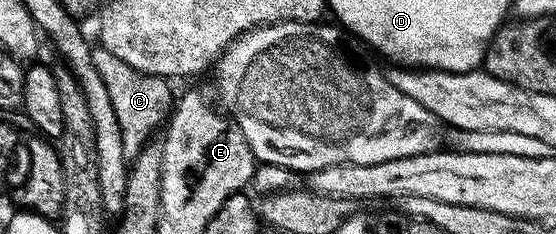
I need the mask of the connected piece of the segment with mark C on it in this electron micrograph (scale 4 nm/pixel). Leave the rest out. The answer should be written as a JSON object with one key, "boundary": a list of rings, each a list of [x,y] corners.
{"boundary":[[[97,46],[94,47],[92,51],[95,68],[99,72],[99,77],[103,78],[103,85],[107,88],[108,94],[110,94],[111,104],[115,110],[115,117],[118,118],[119,126],[122,128],[123,150],[125,151],[126,157],[137,157],[138,154],[141,153],[141,149],[150,143],[152,136],[149,135],[151,135],[157,127],[157,131],[162,127],[163,121],[170,111],[171,100],[169,104],[169,88],[165,85],[168,83],[159,76],[139,74],[130,64],[124,64],[115,54],[111,54],[105,48]]]}

